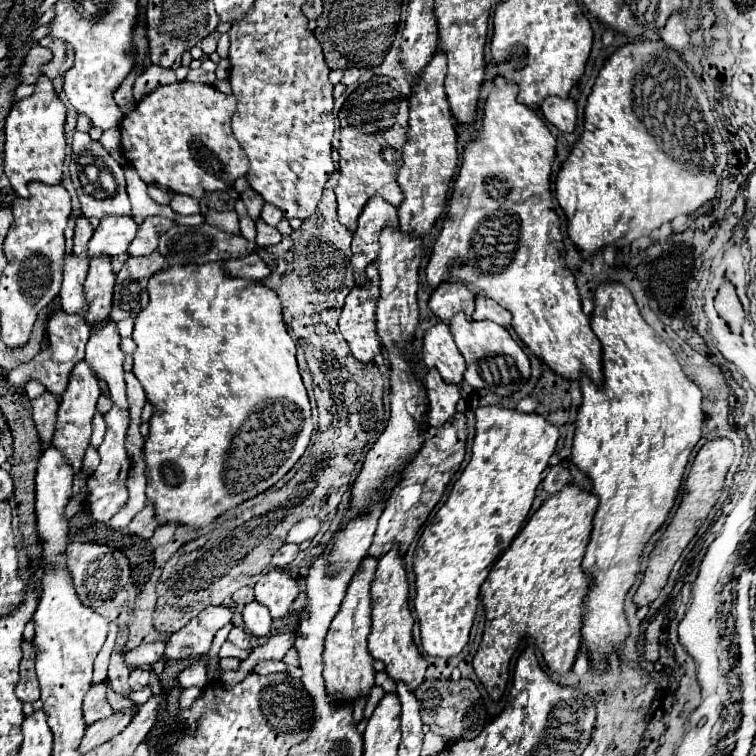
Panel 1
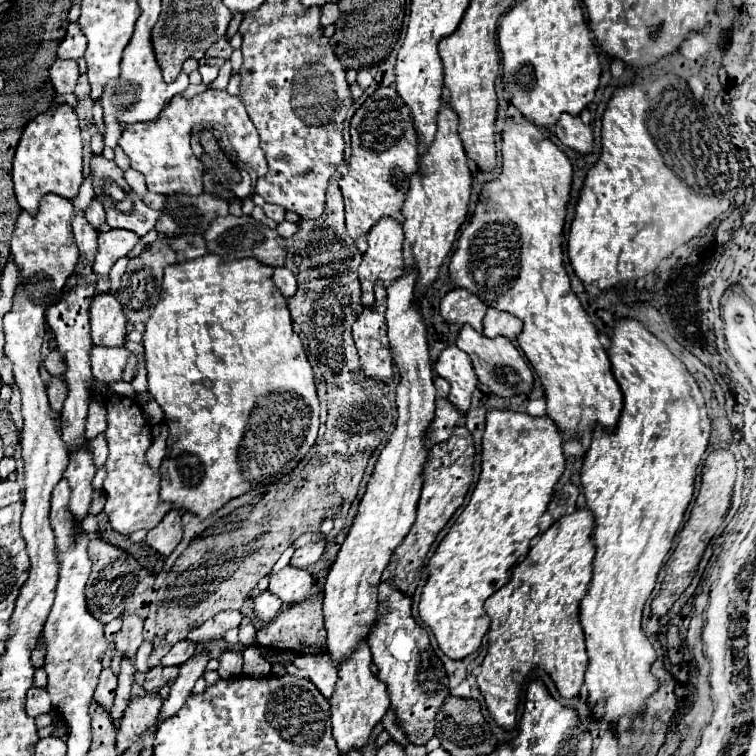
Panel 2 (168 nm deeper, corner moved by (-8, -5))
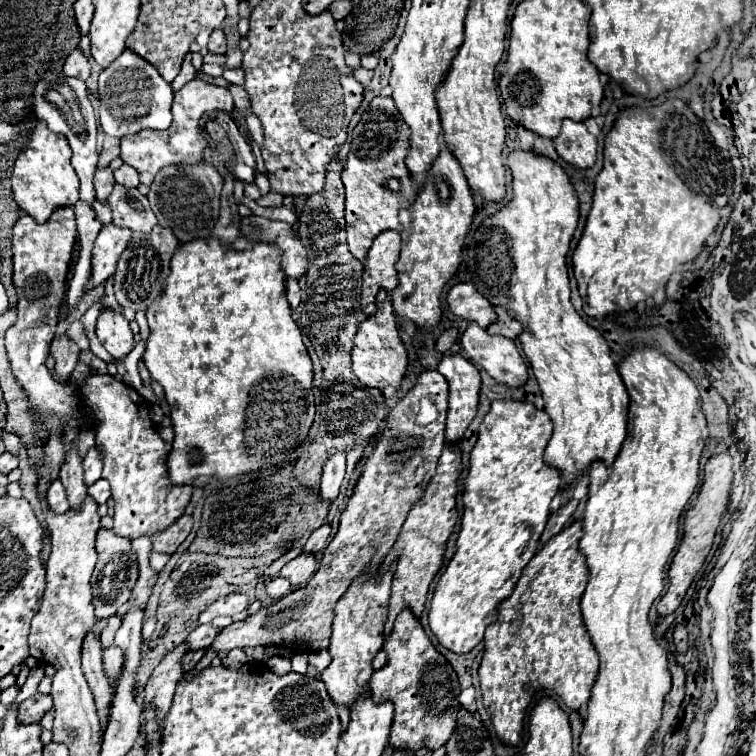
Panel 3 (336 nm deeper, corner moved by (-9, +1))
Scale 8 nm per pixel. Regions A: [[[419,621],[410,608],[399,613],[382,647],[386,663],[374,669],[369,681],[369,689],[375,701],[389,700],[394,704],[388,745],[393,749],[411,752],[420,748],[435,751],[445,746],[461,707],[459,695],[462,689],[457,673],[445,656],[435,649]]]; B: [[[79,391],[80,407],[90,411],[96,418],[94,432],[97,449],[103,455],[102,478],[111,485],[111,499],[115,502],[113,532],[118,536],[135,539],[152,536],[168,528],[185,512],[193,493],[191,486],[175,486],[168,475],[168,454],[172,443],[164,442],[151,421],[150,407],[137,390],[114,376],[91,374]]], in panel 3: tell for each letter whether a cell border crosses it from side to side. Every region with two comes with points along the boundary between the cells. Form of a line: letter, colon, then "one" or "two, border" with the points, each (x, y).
A: one
B: one

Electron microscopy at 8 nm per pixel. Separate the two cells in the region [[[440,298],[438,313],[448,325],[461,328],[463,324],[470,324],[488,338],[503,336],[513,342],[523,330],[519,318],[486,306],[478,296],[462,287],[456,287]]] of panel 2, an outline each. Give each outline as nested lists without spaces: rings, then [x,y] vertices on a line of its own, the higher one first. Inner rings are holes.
[[[456,287],[442,294],[440,298],[438,313],[441,315],[441,319],[444,319],[448,325],[461,328],[463,324],[470,324],[476,332],[483,333],[483,318],[486,315],[486,311],[488,311],[488,306],[482,300],[479,300],[478,296],[462,287]]]
[[[488,307],[483,318],[483,333],[488,338],[503,336],[507,340],[515,342],[518,334],[522,332],[523,325],[519,318]]]

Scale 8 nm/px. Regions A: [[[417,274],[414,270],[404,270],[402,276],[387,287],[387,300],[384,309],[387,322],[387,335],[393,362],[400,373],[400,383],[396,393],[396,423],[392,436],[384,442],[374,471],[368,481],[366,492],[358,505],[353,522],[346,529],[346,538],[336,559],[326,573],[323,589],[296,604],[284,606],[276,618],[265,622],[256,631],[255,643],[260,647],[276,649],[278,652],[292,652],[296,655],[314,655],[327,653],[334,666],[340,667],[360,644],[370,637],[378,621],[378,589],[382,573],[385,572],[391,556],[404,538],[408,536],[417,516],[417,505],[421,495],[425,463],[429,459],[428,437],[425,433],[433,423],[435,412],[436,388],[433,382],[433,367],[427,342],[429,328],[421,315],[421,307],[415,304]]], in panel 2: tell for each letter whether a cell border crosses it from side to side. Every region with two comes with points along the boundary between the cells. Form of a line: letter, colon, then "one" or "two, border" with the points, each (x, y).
A: two, border (322, 590), (322, 619), (326, 633), (327, 652)

